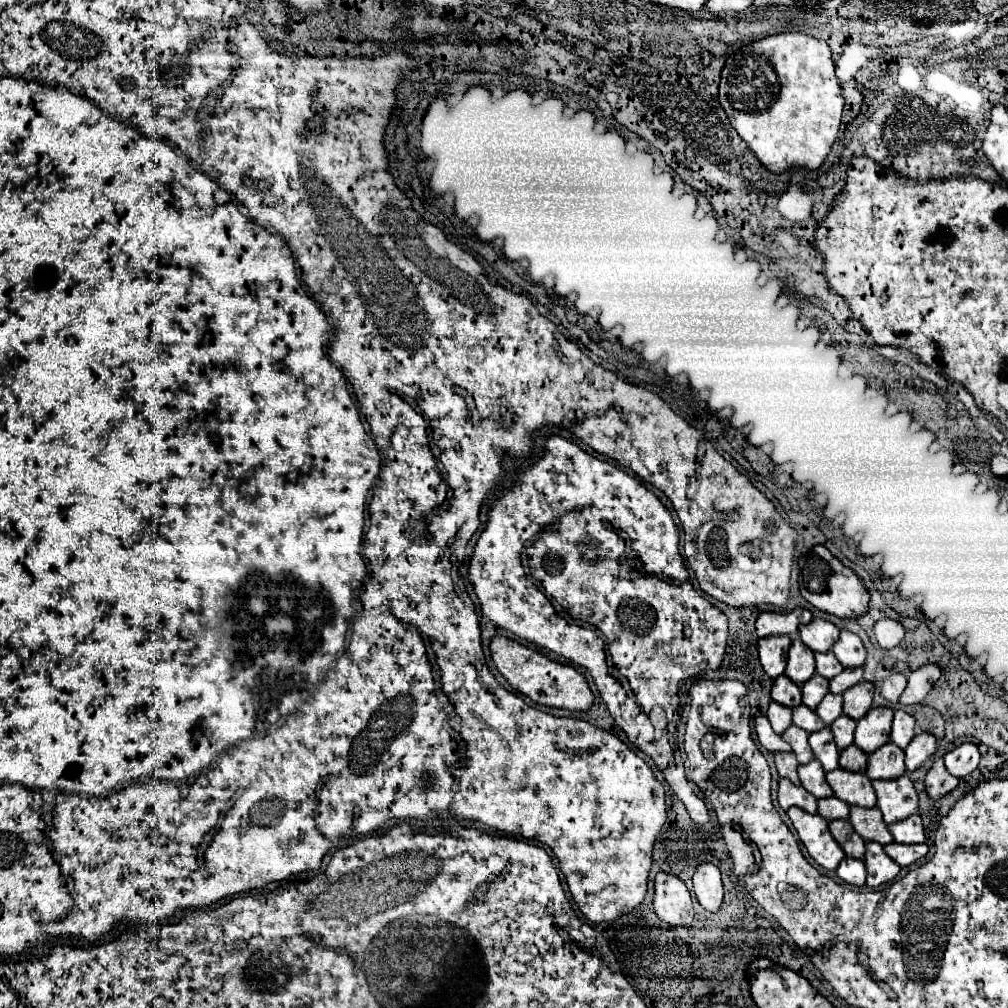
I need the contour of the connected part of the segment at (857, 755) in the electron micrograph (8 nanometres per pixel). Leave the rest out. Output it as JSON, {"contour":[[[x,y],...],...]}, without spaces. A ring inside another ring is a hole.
{"contour":[[[854,744],[850,748],[844,748],[840,752],[840,766],[844,770],[850,770],[850,772],[866,772],[866,764],[868,764],[866,752],[862,752],[860,748],[856,748]]]}

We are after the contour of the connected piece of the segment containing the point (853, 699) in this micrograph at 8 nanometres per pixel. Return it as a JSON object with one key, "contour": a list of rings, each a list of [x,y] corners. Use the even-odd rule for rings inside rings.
{"contour":[[[858,682],[856,686],[848,688],[844,696],[844,714],[850,716],[852,720],[862,718],[872,704],[872,694],[874,694],[874,684],[870,682]]]}

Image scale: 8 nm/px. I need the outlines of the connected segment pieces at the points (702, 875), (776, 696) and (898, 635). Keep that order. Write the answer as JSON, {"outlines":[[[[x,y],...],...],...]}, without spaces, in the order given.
{"outlines":[[[[700,864],[694,872],[694,894],[698,902],[710,910],[716,912],[722,906],[722,880],[720,870],[714,864]]],[[[778,676],[774,680],[774,686],[772,686],[772,700],[782,704],[782,706],[788,706],[788,708],[794,708],[798,704],[802,704],[802,692],[800,692],[800,686],[794,684],[788,676]]],[[[882,618],[874,624],[874,634],[882,648],[894,648],[904,638],[904,626],[892,618]]]]}

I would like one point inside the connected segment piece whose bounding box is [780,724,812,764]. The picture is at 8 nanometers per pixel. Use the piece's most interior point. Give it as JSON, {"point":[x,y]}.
{"point":[797,738]}

